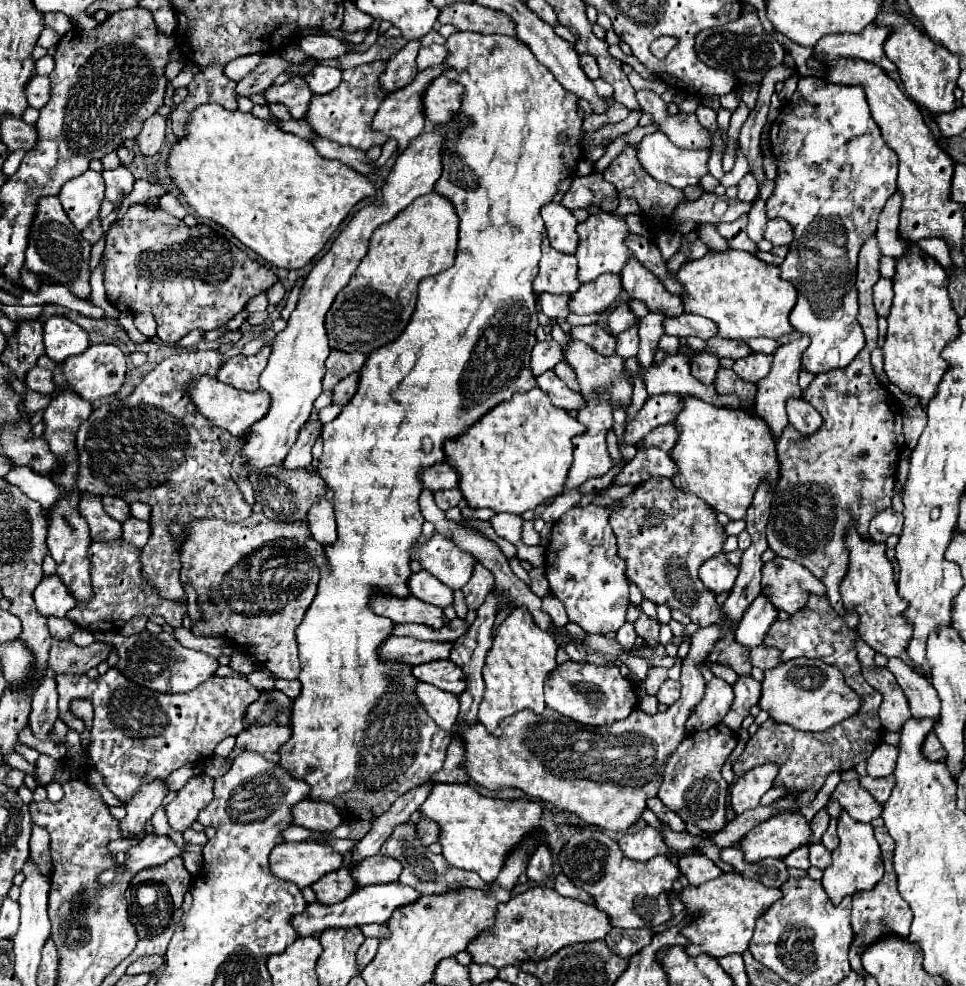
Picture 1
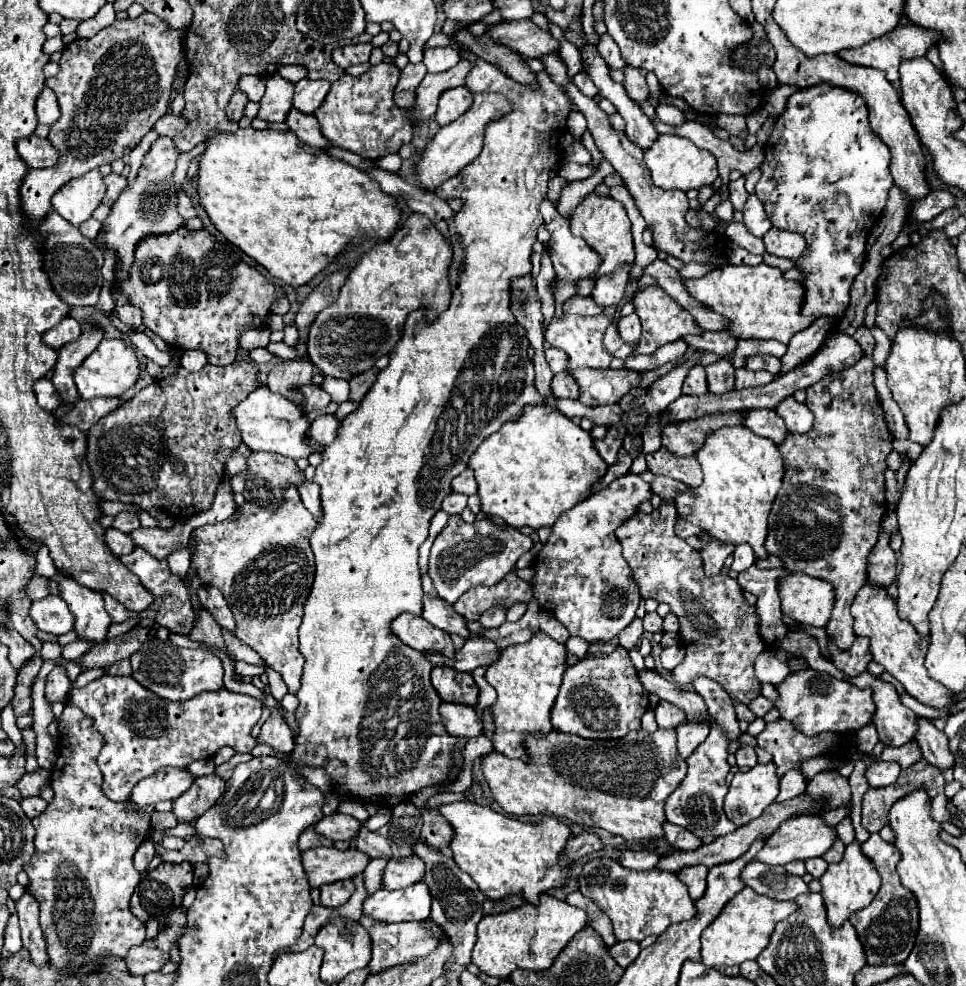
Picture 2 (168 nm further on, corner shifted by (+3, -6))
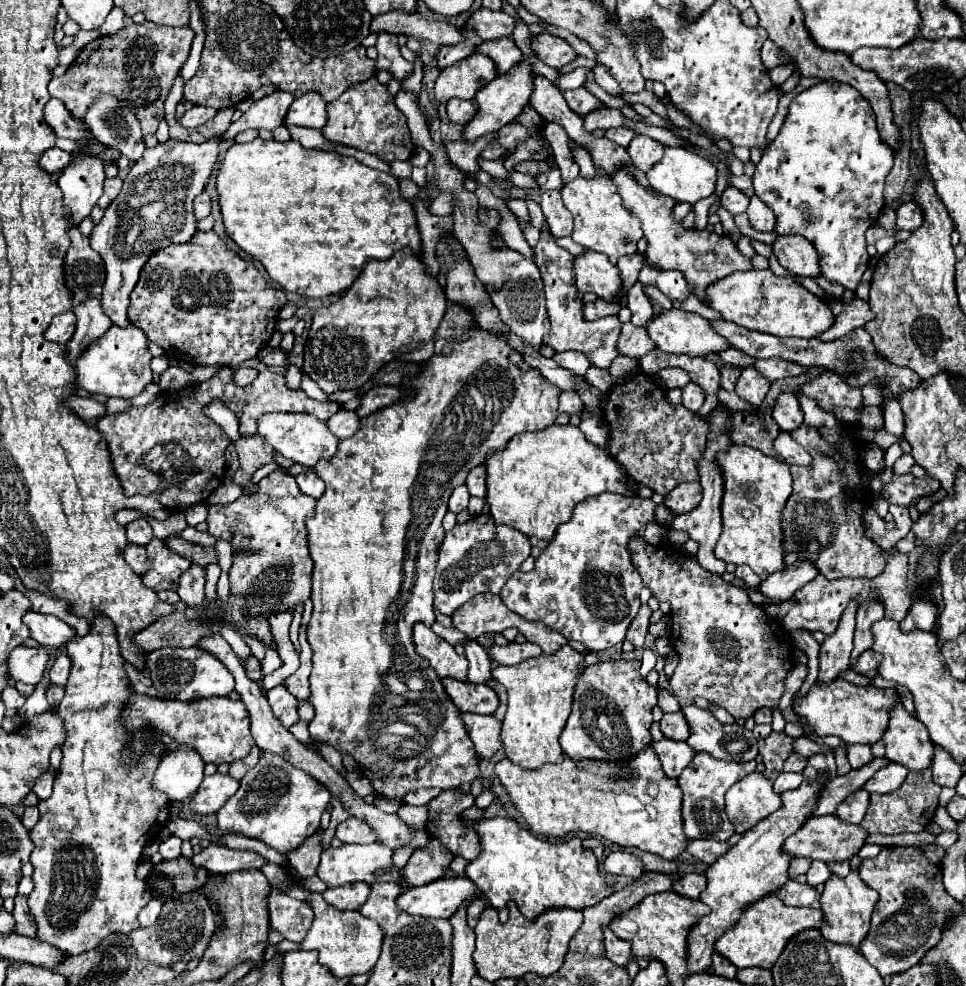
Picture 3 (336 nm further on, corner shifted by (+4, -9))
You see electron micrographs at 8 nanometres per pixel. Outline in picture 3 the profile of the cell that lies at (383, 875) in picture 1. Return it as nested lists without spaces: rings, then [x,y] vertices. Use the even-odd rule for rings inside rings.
[[[431,840],[429,846],[415,850],[401,870],[401,888],[423,886],[427,882],[439,880],[445,868],[449,868],[451,860],[453,854],[449,854],[437,840]]]

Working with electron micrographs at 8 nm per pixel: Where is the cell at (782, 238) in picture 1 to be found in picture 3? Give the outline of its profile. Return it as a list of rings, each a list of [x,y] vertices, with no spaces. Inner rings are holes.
[[[777,236],[773,246],[773,254],[779,264],[797,276],[817,276],[819,274],[819,258],[815,248],[803,236]]]

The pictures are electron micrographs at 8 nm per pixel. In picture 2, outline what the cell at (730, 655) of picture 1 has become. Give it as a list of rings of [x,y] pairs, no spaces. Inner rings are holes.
[[[662,503],[662,507],[654,509],[654,513],[650,513],[650,515],[638,513],[634,517],[630,517],[616,531],[618,541],[622,543],[622,549],[624,549],[624,559],[628,561],[630,569],[634,571],[634,579],[640,587],[642,599],[652,597],[658,603],[670,605],[670,611],[680,621],[678,635],[680,635],[682,643],[686,645],[686,657],[676,669],[672,669],[672,673],[670,673],[672,679],[678,685],[690,685],[698,677],[708,677],[708,679],[720,683],[722,689],[730,695],[730,699],[742,701],[744,705],[748,705],[750,699],[756,699],[760,695],[760,685],[762,685],[754,675],[754,661],[762,651],[768,649],[768,645],[764,643],[764,639],[758,633],[760,619],[756,615],[756,609],[746,603],[746,599],[742,595],[744,591],[736,579],[732,579],[730,575],[714,575],[714,577],[704,575],[702,559],[700,559],[698,551],[694,551],[684,539],[680,539],[674,533],[676,517],[678,517],[678,513],[672,503]]]

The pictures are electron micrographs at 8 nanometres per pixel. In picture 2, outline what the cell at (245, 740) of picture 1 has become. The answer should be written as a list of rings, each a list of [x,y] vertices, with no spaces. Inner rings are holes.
[[[272,713],[270,715],[270,719],[262,725],[262,731],[260,731],[258,739],[272,745],[276,751],[282,751],[282,753],[292,753],[294,751],[292,731],[286,725],[282,713]]]

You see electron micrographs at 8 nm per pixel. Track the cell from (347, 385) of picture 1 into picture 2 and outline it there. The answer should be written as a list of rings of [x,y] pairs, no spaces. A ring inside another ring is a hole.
[[[372,367],[370,371],[362,373],[362,375],[356,375],[352,381],[350,381],[350,399],[360,403],[364,399],[364,395],[368,393],[368,389],[374,385],[376,381],[376,375],[378,375],[378,367]]]

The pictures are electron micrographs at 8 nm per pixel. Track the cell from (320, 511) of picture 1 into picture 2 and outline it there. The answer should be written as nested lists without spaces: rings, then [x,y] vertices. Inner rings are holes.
[[[306,481],[298,487],[298,493],[300,493],[300,499],[306,505],[306,509],[318,519],[318,515],[322,515],[320,513],[320,487],[318,487],[318,483]]]

